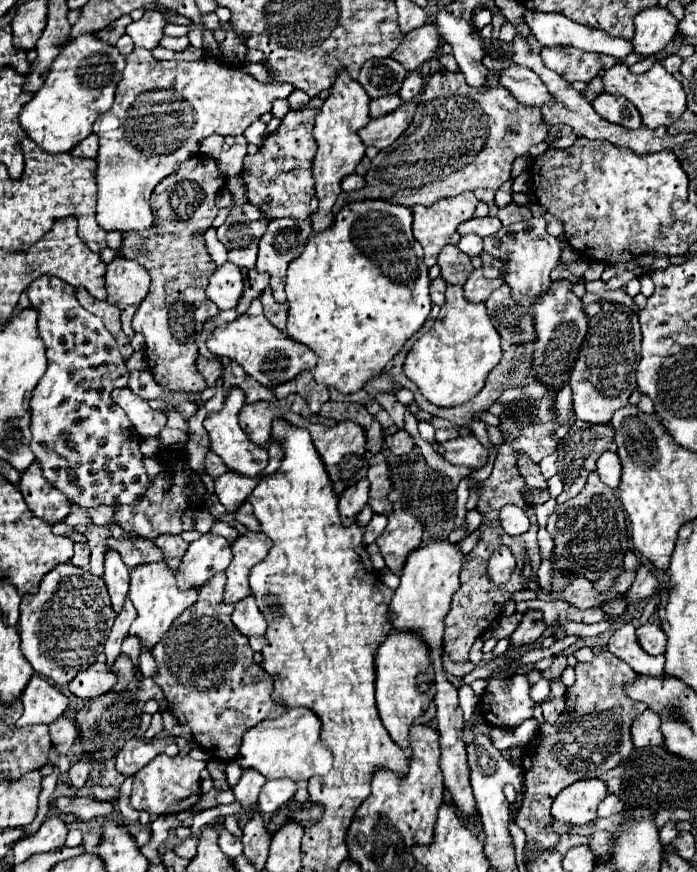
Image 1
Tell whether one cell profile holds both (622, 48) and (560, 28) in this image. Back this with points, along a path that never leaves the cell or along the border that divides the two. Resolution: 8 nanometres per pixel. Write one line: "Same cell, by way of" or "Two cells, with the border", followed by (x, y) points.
Same cell, by way of (591, 38)

